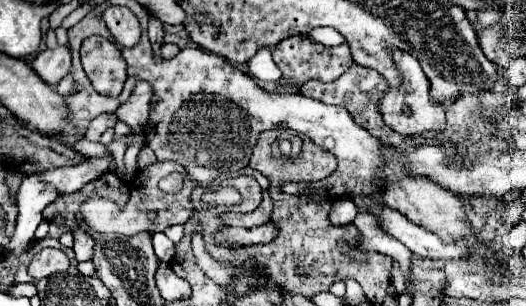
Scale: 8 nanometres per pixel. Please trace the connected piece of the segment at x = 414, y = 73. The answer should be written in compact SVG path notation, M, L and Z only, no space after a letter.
M391 49L391 59L401 75L401 85L399 87L389 87L379 99L377 99L377 109L383 115L383 121L395 129L401 135L415 135L423 131L443 131L445 129L445 109L439 103L433 103L431 99L431 85L425 73L419 67L419 61L407 53L401 53L399 49Z

